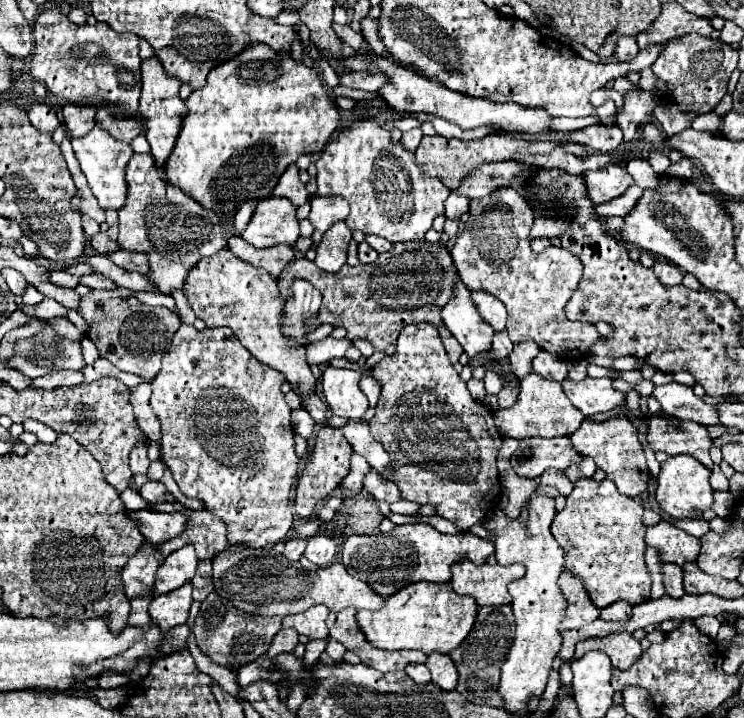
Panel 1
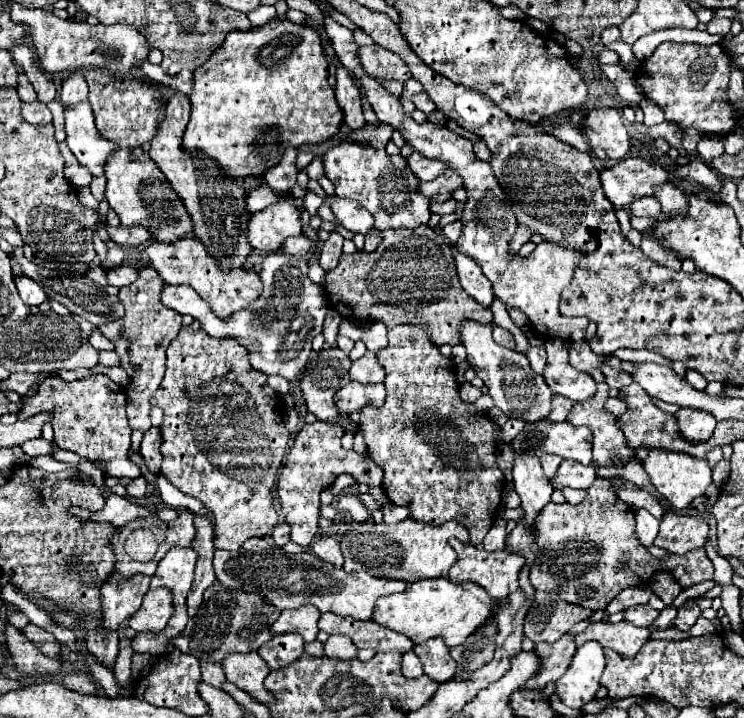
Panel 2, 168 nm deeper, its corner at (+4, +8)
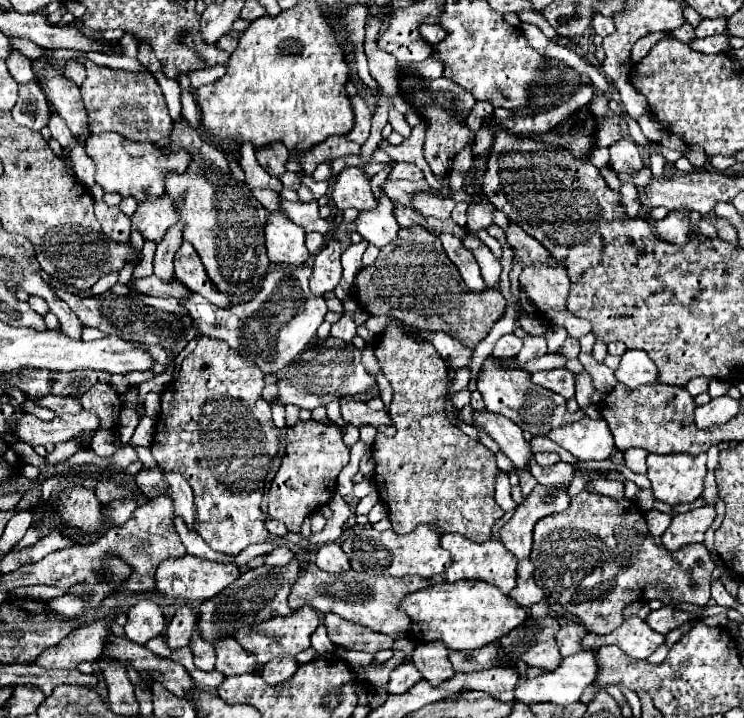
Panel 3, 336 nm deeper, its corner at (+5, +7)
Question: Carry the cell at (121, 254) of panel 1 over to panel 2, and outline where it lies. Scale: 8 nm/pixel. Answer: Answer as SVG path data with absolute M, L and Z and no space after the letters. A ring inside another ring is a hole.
M182 238L176 244L160 244L150 242L142 250L142 266L152 266L164 282L168 284L188 284L196 290L196 294L214 308L214 314L218 318L226 320L234 312L250 306L250 302L258 300L258 294L262 292L262 280L258 272L252 268L224 268L218 264L218 258L210 256L206 246L202 246L196 238Z

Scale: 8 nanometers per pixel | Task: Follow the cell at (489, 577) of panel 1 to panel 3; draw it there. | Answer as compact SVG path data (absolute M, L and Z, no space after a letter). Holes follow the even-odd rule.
M445 533L441 537L441 547L451 553L451 567L443 573L445 581L455 583L455 581L465 581L465 579L477 579L477 581L485 581L485 583L499 587L505 595L509 595L509 591L515 587L517 559L509 549L501 547L499 541L489 539L485 543L475 543L475 541L465 539L463 535Z

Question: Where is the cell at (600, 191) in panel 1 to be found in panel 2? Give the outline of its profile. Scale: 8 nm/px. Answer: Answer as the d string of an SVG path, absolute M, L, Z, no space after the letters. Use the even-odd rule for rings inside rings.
M630 156L630 158L618 160L610 168L604 168L600 172L600 180L602 180L606 198L616 208L628 206L638 196L652 194L652 188L656 184L674 182L664 168L648 164L640 156Z

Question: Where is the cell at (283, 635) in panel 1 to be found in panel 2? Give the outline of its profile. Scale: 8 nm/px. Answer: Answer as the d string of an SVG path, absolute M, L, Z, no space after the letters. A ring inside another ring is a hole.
M278 634L278 636L272 636L272 640L266 642L262 650L258 650L258 654L272 670L278 670L294 662L298 654L302 654L302 644L304 640L300 634Z

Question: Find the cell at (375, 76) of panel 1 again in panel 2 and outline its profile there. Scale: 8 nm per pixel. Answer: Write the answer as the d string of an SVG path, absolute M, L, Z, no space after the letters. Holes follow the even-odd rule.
M378 44L360 46L358 60L362 62L362 70L366 70L370 78L378 78L378 82L386 80L406 82L406 78L412 78L408 66L394 52L384 50Z

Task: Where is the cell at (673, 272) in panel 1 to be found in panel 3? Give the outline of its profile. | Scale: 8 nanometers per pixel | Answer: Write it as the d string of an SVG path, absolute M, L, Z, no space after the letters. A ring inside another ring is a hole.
M671 211L665 219L655 223L655 231L657 237L667 241L667 243L675 243L675 245L685 245L689 241L687 233L689 233L689 213L691 211Z

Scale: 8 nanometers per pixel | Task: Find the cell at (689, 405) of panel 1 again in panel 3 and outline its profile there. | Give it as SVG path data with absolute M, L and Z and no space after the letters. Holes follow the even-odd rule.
M629 349L623 353L621 363L615 369L615 377L629 389L637 389L639 385L657 383L657 367L645 351Z

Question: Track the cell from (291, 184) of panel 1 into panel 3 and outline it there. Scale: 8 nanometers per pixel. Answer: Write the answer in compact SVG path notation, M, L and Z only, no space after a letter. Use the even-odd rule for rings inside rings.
M275 143L273 147L265 147L265 151L257 151L257 161L259 165L273 177L279 177L285 173L285 161L289 157L289 151L285 147L281 147L281 143Z

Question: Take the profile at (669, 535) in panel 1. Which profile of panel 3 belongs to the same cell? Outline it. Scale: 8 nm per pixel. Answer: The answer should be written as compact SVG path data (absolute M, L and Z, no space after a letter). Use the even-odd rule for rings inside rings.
M705 505L705 507L699 507L689 513L673 517L671 525L667 527L667 531L661 537L663 547L669 551L677 551L691 543L703 543L703 535L713 525L715 517L717 517L717 513L715 513L713 505Z

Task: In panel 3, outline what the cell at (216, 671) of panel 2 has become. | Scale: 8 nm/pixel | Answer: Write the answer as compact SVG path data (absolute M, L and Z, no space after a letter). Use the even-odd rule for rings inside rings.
M195 625L195 631L191 635L191 643L189 643L191 651L193 651L193 659L195 665L203 671L213 671L215 669L215 651L211 643L205 643L205 639L201 639L199 627Z

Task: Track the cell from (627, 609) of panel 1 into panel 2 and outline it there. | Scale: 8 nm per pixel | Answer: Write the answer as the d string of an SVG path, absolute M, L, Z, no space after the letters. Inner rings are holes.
M640 604L640 606L624 608L622 614L624 614L624 620L634 626L650 626L654 622L654 618L658 616L658 610L650 608L648 604Z

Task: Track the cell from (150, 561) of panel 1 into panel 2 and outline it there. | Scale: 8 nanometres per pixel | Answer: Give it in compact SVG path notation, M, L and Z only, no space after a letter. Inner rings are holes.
M134 574L102 586L104 628L116 630L124 618L132 616L140 608L140 602L150 588L150 580L152 578L146 574Z

